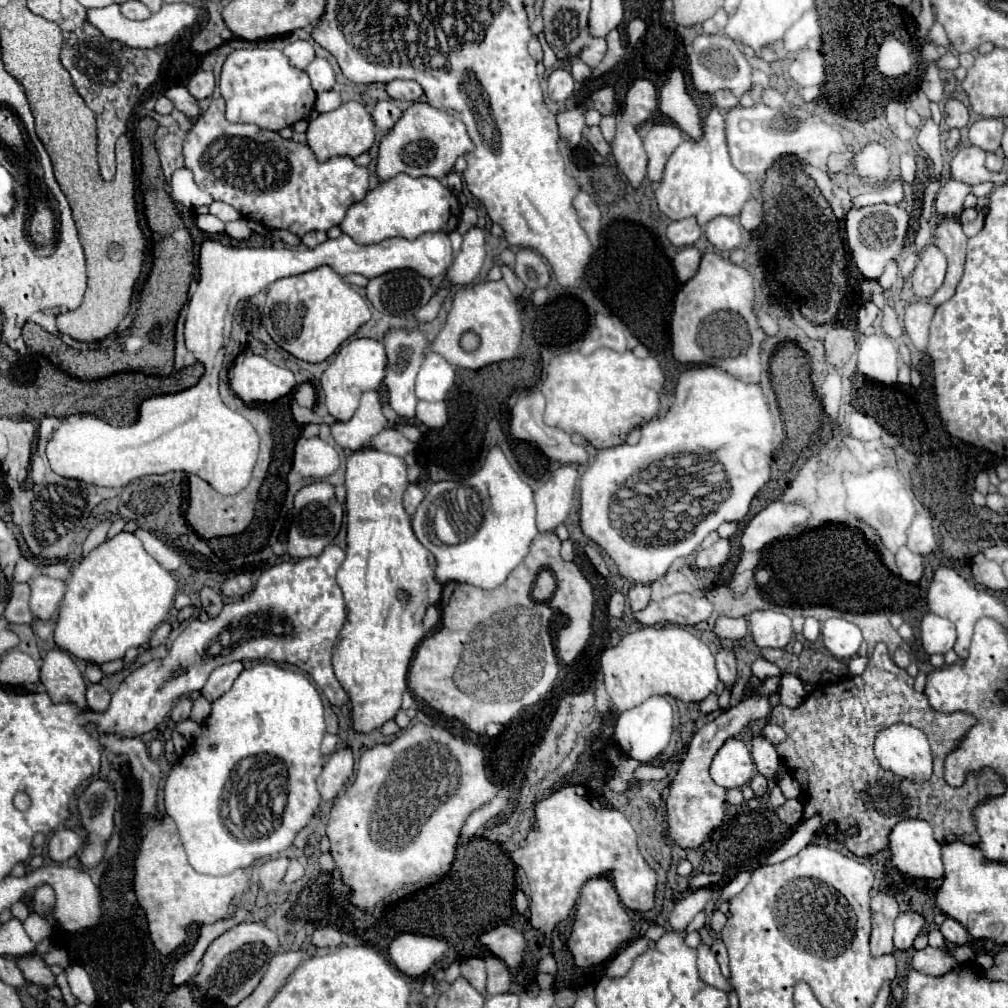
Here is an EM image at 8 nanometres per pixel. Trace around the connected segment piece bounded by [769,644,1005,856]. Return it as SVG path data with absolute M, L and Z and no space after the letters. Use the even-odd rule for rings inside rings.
M877 644L877 648L873 650L869 664L867 664L863 674L849 676L849 678L833 682L833 684L817 684L817 686L825 686L825 688L813 690L801 706L787 708L787 706L777 704L769 716L769 722L781 726L787 732L787 740L777 744L775 750L777 750L779 758L783 760L785 768L789 770L789 774L799 782L803 796L809 796L809 798L803 798L805 800L803 822L813 818L815 814L819 814L821 816L821 828L819 828L821 834L823 834L823 828L829 822L833 822L837 826L837 832L835 834L823 834L823 836L827 836L833 842L843 844L855 856L873 856L873 854L885 850L887 848L887 836L893 830L893 826L899 824L901 820L911 820L911 818L927 820L931 826L935 820L933 832L935 832L935 840L939 844L947 844L953 840L961 840L961 842L973 844L973 846L979 844L979 834L977 834L973 812L985 800L1005 794L1003 776L997 774L993 768L969 772L967 782L961 788L951 788L943 778L945 756L951 754L961 744L961 740L967 736L967 732L977 724L975 716L971 716L967 712L943 714L943 712L933 710L929 706L927 696L923 692L915 692L913 678L907 674L907 670L899 668L893 662L885 644ZM895 722L907 722L907 724L911 724L911 726L915 726L927 734L931 748L933 748L933 762L935 762L935 772L927 782L911 782L911 780L901 778L897 774L887 774L887 770L883 770L879 760L875 758L875 752L873 752L875 736L883 728L889 728ZM851 826L859 828L859 832L855 836L847 834L847 830Z

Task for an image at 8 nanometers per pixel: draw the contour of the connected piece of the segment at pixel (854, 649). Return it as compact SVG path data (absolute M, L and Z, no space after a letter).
M831 618L823 624L823 642L835 658L849 660L859 652L863 636L855 624L841 618Z

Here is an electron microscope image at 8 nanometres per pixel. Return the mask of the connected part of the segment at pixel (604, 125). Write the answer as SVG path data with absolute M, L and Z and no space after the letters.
M603 116L599 128L601 128L601 132L603 132L603 138L605 138L607 142L611 142L613 136L615 136L615 118L613 118L613 116Z

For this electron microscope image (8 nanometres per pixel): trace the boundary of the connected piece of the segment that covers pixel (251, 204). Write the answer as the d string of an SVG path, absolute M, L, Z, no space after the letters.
M213 98L211 106L203 112L197 124L191 128L183 142L185 168L195 174L199 188L207 190L213 200L231 204L239 214L253 222L263 222L265 228L285 228L297 236L313 230L329 230L339 226L349 210L349 206L361 202L367 194L369 172L365 166L355 166L351 158L335 158L319 164L305 144L281 138L277 132L263 130L255 124L231 124L225 118L225 100Z

